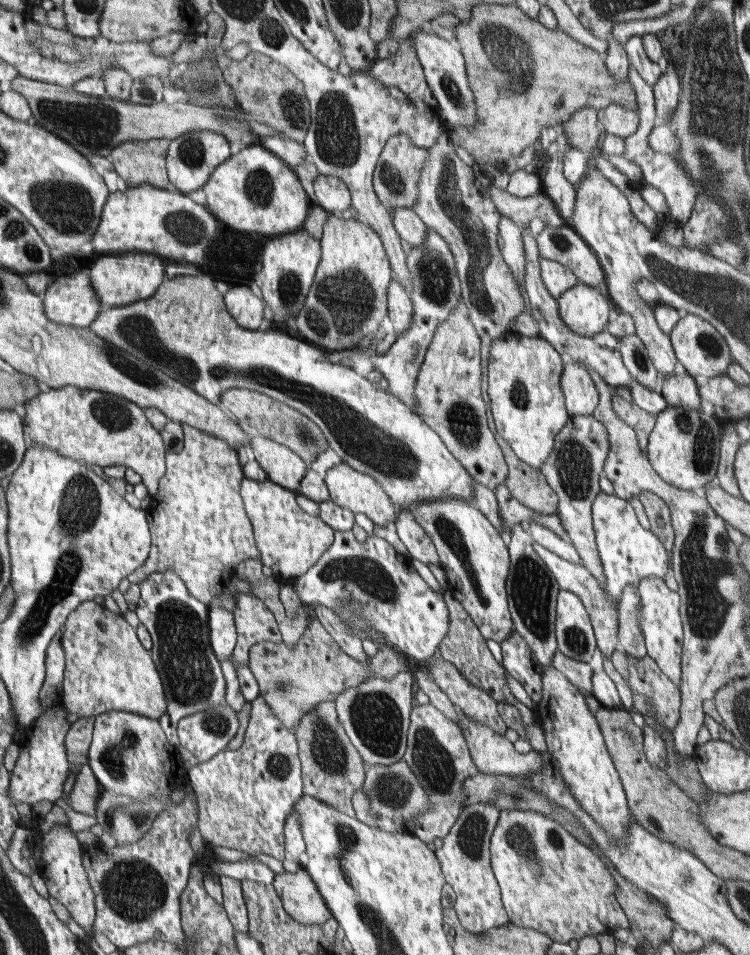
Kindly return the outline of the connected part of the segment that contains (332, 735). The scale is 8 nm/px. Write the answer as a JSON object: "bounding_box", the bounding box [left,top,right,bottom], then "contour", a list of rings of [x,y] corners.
{"bounding_box":[295,702,366,817],"contour":[[[335,702],[318,704],[312,712],[304,714],[304,718],[295,728],[295,735],[299,743],[299,756],[302,759],[303,792],[354,817],[352,797],[363,786],[366,770],[360,753],[338,720]]]}

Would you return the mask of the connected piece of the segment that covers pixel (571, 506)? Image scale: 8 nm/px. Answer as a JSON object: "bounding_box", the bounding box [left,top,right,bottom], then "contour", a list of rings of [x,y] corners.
{"bounding_box":[540,414,610,588],"contour":[[[593,414],[570,416],[566,426],[554,438],[551,455],[540,468],[547,483],[558,495],[557,515],[561,525],[578,551],[581,562],[597,578],[602,588],[605,587],[605,572],[597,551],[591,506],[601,491],[599,478],[603,474],[608,451],[610,443],[606,427]]]}

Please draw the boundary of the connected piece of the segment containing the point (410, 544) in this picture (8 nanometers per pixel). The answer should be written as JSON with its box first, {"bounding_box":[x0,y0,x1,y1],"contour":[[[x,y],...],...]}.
{"bounding_box":[395,509,439,564],"contour":[[[407,509],[397,511],[395,530],[402,544],[409,552],[408,556],[424,564],[439,564],[439,554],[428,533],[416,522],[414,515]]]}

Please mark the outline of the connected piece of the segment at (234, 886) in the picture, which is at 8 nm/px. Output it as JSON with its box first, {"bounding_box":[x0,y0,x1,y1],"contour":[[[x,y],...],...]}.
{"bounding_box":[219,875,249,931],"contour":[[[219,875],[219,880],[223,892],[223,907],[226,909],[235,931],[249,931],[249,916],[241,883],[224,875]]]}

